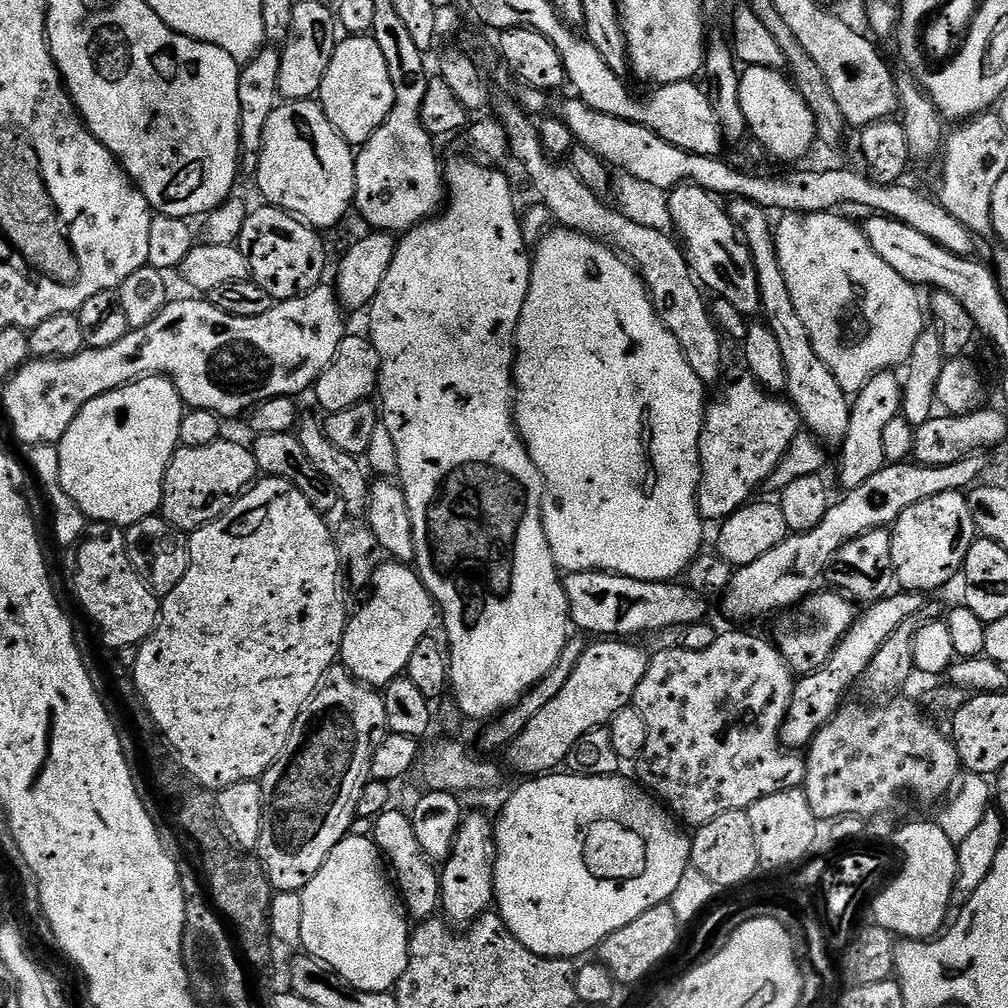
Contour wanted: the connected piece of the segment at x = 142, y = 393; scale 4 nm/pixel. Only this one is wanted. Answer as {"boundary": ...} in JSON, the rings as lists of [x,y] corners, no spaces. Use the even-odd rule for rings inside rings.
{"boundary":[[[143,376],[141,380],[133,380],[130,384],[124,384],[121,388],[116,388],[112,392],[107,392],[98,398],[94,398],[94,402],[86,402],[86,406],[82,406],[78,418],[74,418],[74,422],[70,422],[70,430],[66,430],[66,434],[58,445],[60,449],[60,481],[62,482],[62,490],[66,490],[66,494],[70,494],[70,498],[78,506],[78,510],[82,510],[82,514],[92,522],[131,526],[142,522],[148,516],[157,515],[164,503],[166,470],[170,466],[176,449],[181,447],[180,427],[182,426],[182,418],[185,411],[184,399],[182,399],[179,390],[172,385],[171,380],[167,376]]]}

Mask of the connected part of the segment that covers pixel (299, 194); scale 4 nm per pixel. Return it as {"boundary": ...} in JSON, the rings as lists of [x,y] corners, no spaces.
{"boundary":[[[315,99],[289,100],[277,104],[274,114],[270,114],[270,119],[266,121],[266,134],[262,134],[262,150],[254,179],[271,207],[299,216],[305,224],[317,230],[325,230],[342,223],[344,215],[353,211],[356,198],[355,165],[353,145],[346,143],[342,134],[330,126],[330,118],[326,118],[320,103]]]}

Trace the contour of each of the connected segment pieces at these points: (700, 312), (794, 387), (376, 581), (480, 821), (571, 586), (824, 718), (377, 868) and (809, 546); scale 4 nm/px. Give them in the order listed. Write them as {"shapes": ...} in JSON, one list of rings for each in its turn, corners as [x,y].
{"shapes":[[[[508,98],[502,101],[496,112],[495,115],[508,135],[508,150],[511,157],[514,160],[516,158],[524,167],[533,190],[540,195],[541,202],[556,219],[555,223],[559,227],[569,228],[571,232],[583,232],[595,240],[602,240],[608,247],[627,257],[644,280],[644,285],[648,287],[648,296],[652,299],[658,318],[666,326],[666,330],[670,330],[670,334],[678,338],[678,346],[682,346],[682,354],[686,354],[690,370],[694,370],[694,374],[698,374],[698,378],[706,386],[716,383],[719,385],[725,375],[724,344],[720,341],[722,333],[712,318],[706,300],[704,304],[705,293],[696,277],[692,275],[692,267],[688,265],[683,247],[667,231],[659,232],[647,226],[640,226],[615,207],[607,208],[600,201],[603,199],[598,193],[582,183],[567,163],[557,162],[544,151],[539,127],[515,99]]],[[[733,199],[727,205],[727,210],[728,217],[734,222],[734,226],[739,230],[741,236],[744,237],[744,242],[754,258],[754,270],[758,274],[758,294],[760,295],[762,320],[770,330],[774,330],[774,338],[778,338],[778,346],[782,349],[782,358],[786,361],[787,399],[795,406],[796,413],[800,415],[803,427],[807,431],[813,432],[820,439],[821,444],[829,449],[839,449],[846,438],[846,430],[850,430],[850,414],[852,413],[850,396],[849,393],[842,390],[842,386],[838,386],[838,378],[834,378],[834,374],[826,366],[823,355],[818,351],[817,341],[812,338],[809,321],[801,316],[799,310],[794,306],[794,298],[790,294],[790,286],[788,285],[789,281],[786,274],[782,274],[782,266],[778,258],[773,221],[768,221],[769,213],[765,209],[749,200]]],[[[385,562],[374,574],[372,584],[376,593],[351,613],[344,628],[338,660],[355,680],[382,690],[391,680],[407,673],[418,642],[430,635],[435,620],[437,623],[438,609],[415,567]]],[[[476,812],[473,816],[463,817],[460,833],[447,860],[443,861],[440,872],[440,902],[442,912],[453,925],[467,926],[473,920],[484,915],[493,907],[496,887],[494,886],[494,870],[496,869],[496,829],[491,819],[487,820],[482,813]]],[[[570,572],[563,577],[564,593],[568,599],[568,615],[571,623],[584,632],[593,632],[596,638],[636,638],[639,632],[664,632],[667,628],[683,630],[690,624],[699,624],[705,619],[709,601],[699,596],[684,582],[662,580],[635,580],[620,576],[617,572]]],[[[897,591],[895,594],[884,597],[874,604],[869,604],[863,609],[863,612],[857,617],[852,629],[840,637],[838,646],[830,654],[830,658],[816,672],[809,672],[801,675],[795,681],[792,690],[792,705],[788,707],[786,718],[780,727],[780,743],[789,750],[804,750],[812,743],[812,739],[833,720],[836,713],[840,711],[845,703],[848,691],[852,688],[852,683],[863,681],[866,670],[870,666],[870,662],[874,662],[874,654],[878,654],[878,650],[882,650],[882,642],[886,642],[886,638],[890,638],[890,634],[894,634],[894,630],[898,630],[898,626],[902,626],[902,622],[906,622],[906,618],[911,616],[920,616],[924,611],[926,600],[921,593]]],[[[344,836],[322,870],[299,893],[302,934],[299,947],[326,962],[350,986],[392,992],[408,965],[410,920],[372,837]]],[[[987,455],[964,456],[962,462],[950,462],[950,466],[926,466],[915,462],[885,463],[874,478],[862,482],[862,486],[843,493],[840,501],[829,507],[826,518],[814,526],[814,530],[794,532],[774,550],[766,550],[762,558],[746,566],[736,568],[732,580],[722,593],[724,612],[732,620],[756,620],[768,616],[779,608],[799,605],[812,595],[817,587],[816,579],[825,575],[834,554],[848,540],[872,532],[876,528],[888,528],[914,502],[934,498],[947,492],[964,492],[971,489],[983,477],[990,465]]]]}

